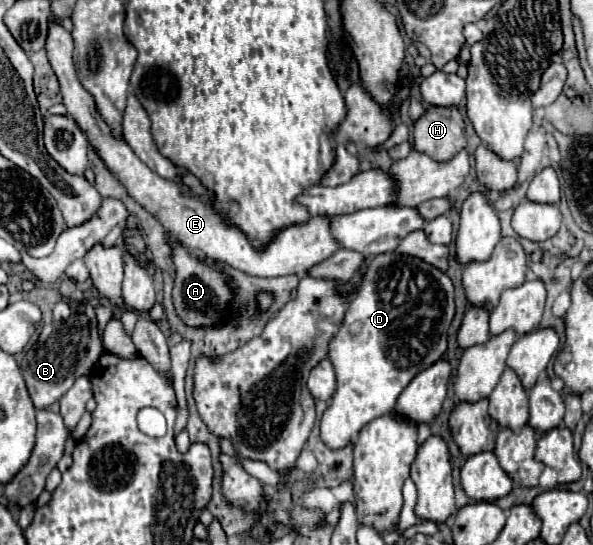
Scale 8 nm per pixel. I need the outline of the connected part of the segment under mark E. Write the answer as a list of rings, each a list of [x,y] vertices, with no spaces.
[[[51,23],[49,25],[49,37],[47,37],[47,57],[49,63],[59,79],[61,85],[61,95],[63,95],[63,105],[67,107],[67,115],[71,115],[81,131],[87,135],[91,147],[97,151],[105,167],[111,171],[111,175],[125,187],[127,195],[137,201],[145,211],[149,211],[163,227],[169,231],[183,247],[191,251],[203,251],[207,257],[227,263],[233,269],[245,271],[255,277],[279,277],[279,275],[305,275],[311,267],[315,267],[319,261],[325,261],[331,257],[341,245],[333,239],[331,235],[331,219],[325,215],[315,215],[311,217],[305,225],[293,225],[277,233],[277,237],[267,245],[255,251],[247,237],[225,223],[225,219],[207,203],[203,203],[199,197],[183,195],[179,191],[179,185],[175,181],[167,181],[147,169],[143,161],[131,151],[131,147],[125,143],[123,137],[117,137],[113,129],[99,117],[99,111],[95,109],[95,99],[87,89],[83,89],[75,65],[73,65],[73,39],[71,33],[65,31],[61,25]]]

